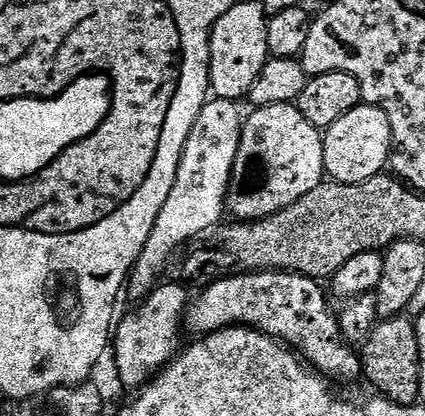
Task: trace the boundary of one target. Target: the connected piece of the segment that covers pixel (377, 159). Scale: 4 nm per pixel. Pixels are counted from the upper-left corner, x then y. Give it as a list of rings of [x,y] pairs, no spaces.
[[[361,104],[356,106],[342,120],[323,131],[324,168],[333,182],[358,184],[370,180],[376,174],[385,173],[394,153],[392,125],[388,113],[378,106]]]

